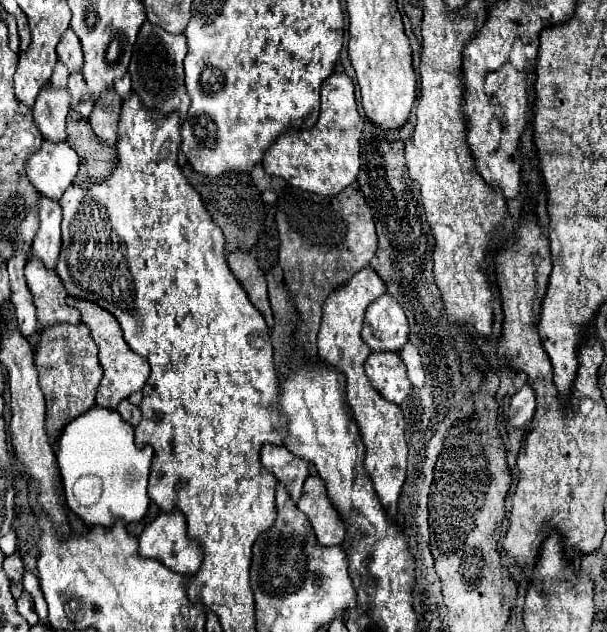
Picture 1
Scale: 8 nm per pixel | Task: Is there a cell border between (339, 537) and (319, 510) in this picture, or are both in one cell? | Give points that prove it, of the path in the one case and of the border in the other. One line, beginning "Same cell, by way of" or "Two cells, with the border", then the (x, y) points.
Same cell, by way of (331, 521)

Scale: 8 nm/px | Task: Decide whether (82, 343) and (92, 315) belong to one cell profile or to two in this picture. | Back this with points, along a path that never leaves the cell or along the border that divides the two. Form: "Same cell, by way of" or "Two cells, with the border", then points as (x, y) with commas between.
Two cells, with the border (82, 322), (89, 328), (90, 336), (99, 348), (98, 356), (104, 371), (96, 394), (96, 404)

